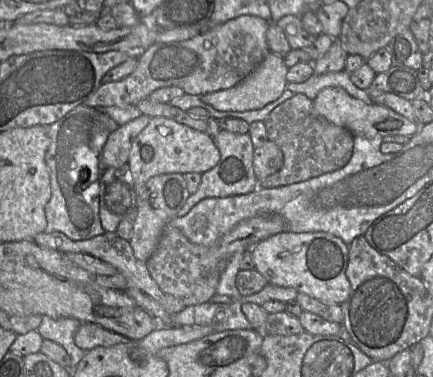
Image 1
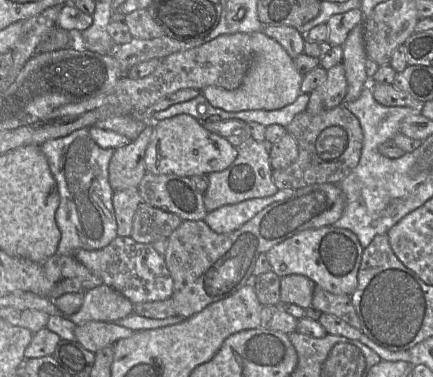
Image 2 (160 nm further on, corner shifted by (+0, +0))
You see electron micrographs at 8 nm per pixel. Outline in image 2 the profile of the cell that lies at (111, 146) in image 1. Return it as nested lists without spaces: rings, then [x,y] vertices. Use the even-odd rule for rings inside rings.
[[[148,124],[135,140],[114,149],[108,168],[109,183],[114,191],[137,189],[147,173],[144,156],[153,124]]]

